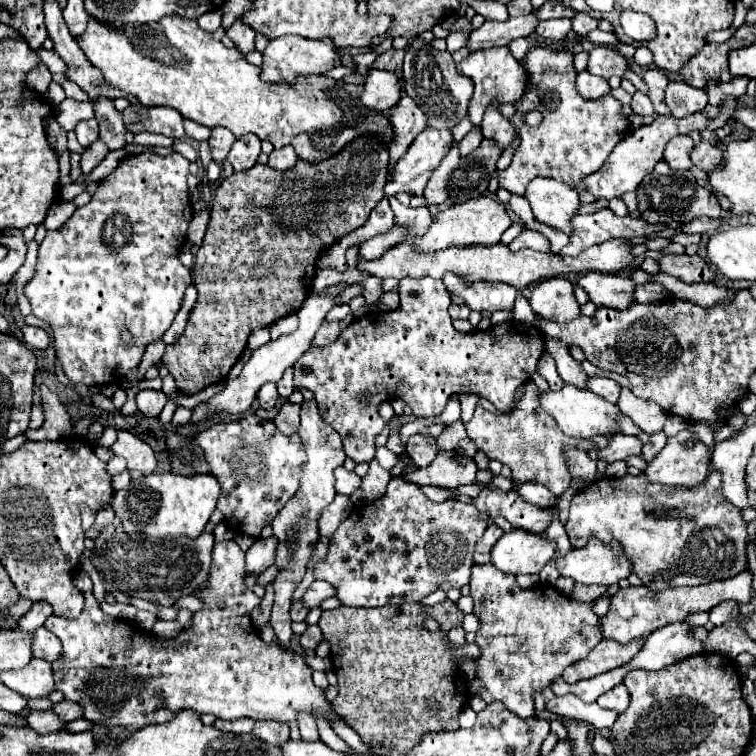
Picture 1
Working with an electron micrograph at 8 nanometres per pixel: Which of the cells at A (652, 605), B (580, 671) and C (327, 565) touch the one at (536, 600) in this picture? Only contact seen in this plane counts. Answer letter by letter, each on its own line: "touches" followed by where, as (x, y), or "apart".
A: touches (599, 629)
B: touches (581, 658)
C: touches (470, 573)

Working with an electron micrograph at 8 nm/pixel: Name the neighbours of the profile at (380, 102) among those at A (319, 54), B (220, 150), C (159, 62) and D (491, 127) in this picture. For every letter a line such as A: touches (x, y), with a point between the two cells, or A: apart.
A: apart
B: apart
C: touches (365, 109)
D: apart

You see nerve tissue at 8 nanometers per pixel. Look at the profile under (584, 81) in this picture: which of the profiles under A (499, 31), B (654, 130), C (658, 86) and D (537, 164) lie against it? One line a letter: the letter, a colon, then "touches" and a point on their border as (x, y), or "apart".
A: apart
B: apart
C: apart
D: touches (582, 96)

